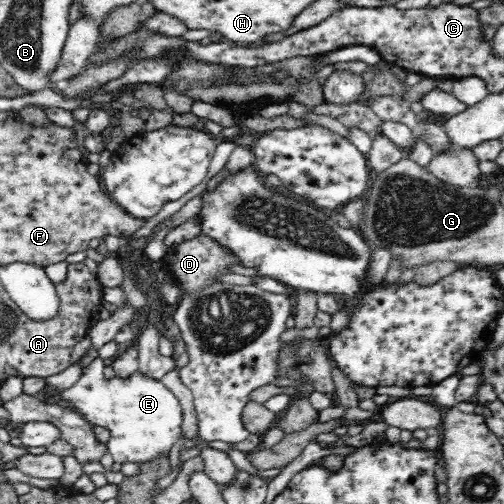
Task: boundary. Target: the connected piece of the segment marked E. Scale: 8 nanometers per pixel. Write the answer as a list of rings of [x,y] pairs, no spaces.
[[[98,356],[88,364],[86,372],[80,376],[76,387],[70,393],[53,390],[51,394],[42,393],[36,397],[63,406],[68,404],[72,409],[75,408],[77,412],[85,416],[95,427],[106,429],[110,433],[110,438],[107,440],[109,453],[116,463],[122,465],[132,463],[140,466],[152,463],[161,457],[168,457],[181,437],[182,428],[185,427],[183,412],[174,393],[166,388],[160,380],[150,380],[137,372],[134,372],[130,378],[106,379],[102,373],[103,367],[103,360]]]

